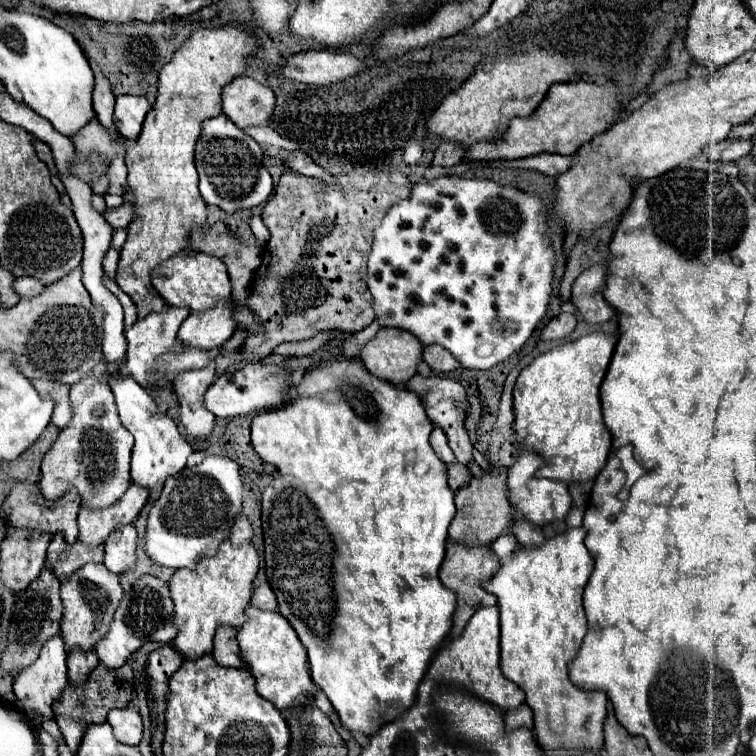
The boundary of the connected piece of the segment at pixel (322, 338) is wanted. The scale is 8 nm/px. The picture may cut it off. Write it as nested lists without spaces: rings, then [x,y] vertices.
[[[316,334],[314,338],[310,340],[304,340],[304,342],[288,342],[288,344],[280,344],[278,348],[272,350],[272,354],[280,354],[280,356],[306,356],[306,354],[312,354],[316,352],[324,342],[328,342],[328,334]]]

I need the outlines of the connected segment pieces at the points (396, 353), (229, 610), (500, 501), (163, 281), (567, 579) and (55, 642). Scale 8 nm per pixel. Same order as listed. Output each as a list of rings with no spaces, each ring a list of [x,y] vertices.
[[[382,328],[376,338],[362,348],[360,360],[370,374],[392,384],[406,384],[422,360],[422,344],[406,330]]]
[[[224,540],[212,558],[200,560],[196,570],[178,570],[170,582],[170,596],[174,600],[174,626],[176,636],[172,648],[184,660],[196,660],[212,652],[212,638],[218,626],[242,628],[246,622],[246,606],[252,596],[252,582],[258,572],[258,554],[252,544],[232,548],[230,540]]]
[[[484,472],[482,478],[472,478],[464,488],[460,488],[454,496],[456,502],[456,516],[450,524],[448,538],[464,544],[464,546],[488,546],[492,544],[498,536],[504,534],[504,530],[510,526],[514,520],[514,508],[508,500],[508,486],[506,478],[498,472]]]
[[[184,252],[176,258],[162,262],[152,272],[152,284],[158,288],[158,294],[166,300],[168,306],[190,308],[192,312],[202,312],[214,308],[214,304],[232,298],[232,284],[224,264],[208,254]]]
[[[570,528],[568,532],[552,540],[546,540],[538,548],[520,548],[508,560],[504,560],[500,570],[492,576],[492,580],[484,584],[484,588],[498,598],[500,632],[502,632],[500,636],[502,674],[524,690],[526,704],[534,712],[536,740],[542,750],[556,750],[556,748],[600,750],[604,746],[604,734],[602,734],[602,722],[606,718],[604,692],[580,690],[568,678],[568,664],[574,660],[586,636],[582,592],[594,568],[594,560],[584,546],[584,536],[586,536],[584,528]]]
[[[54,636],[52,640],[48,640],[40,652],[40,658],[28,666],[26,670],[22,670],[16,678],[14,678],[14,694],[20,700],[20,704],[32,712],[34,718],[38,720],[46,720],[46,718],[54,718],[52,712],[52,704],[60,698],[62,690],[68,686],[68,670],[66,670],[66,648],[62,642],[62,636]]]

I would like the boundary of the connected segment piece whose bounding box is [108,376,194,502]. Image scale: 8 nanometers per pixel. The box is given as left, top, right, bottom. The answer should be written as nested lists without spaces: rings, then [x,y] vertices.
[[[110,376],[108,384],[114,392],[120,422],[136,440],[134,452],[132,452],[132,482],[146,488],[150,494],[150,502],[154,502],[154,500],[158,500],[166,478],[176,476],[178,472],[184,470],[186,460],[194,452],[194,448],[178,432],[176,422],[172,418],[160,414],[152,396],[140,384],[136,384],[132,378]]]

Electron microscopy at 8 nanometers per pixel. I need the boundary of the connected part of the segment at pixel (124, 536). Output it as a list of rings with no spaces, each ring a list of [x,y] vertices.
[[[120,526],[104,542],[104,566],[114,574],[124,574],[136,564],[136,530],[134,526]]]

